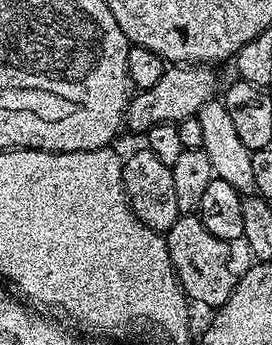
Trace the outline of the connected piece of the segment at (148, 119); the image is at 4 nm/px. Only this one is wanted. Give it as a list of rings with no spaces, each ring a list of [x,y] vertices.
[[[169,65],[166,66],[163,77],[159,77],[151,89],[137,91],[125,108],[124,126],[133,131],[148,133],[152,127],[160,123],[182,123],[185,119],[196,116],[200,107],[214,96],[217,91],[217,75],[209,65]]]

